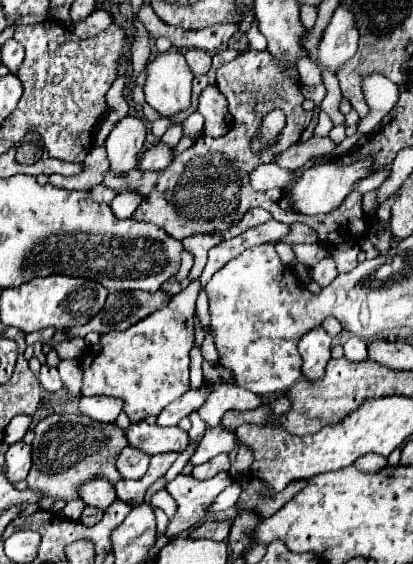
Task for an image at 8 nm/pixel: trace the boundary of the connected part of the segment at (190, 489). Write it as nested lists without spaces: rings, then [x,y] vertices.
[[[219,472],[209,480],[197,480],[191,474],[179,474],[167,484],[167,492],[177,502],[177,514],[169,522],[165,536],[177,536],[197,526],[209,512],[213,500],[231,484],[229,472]]]

